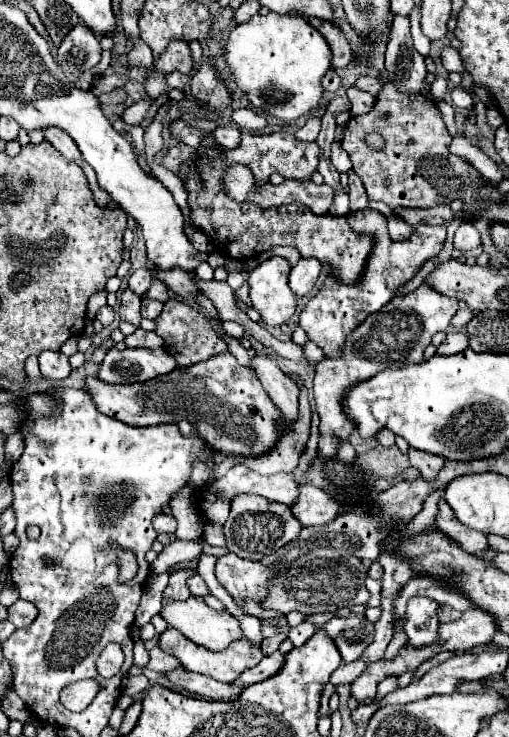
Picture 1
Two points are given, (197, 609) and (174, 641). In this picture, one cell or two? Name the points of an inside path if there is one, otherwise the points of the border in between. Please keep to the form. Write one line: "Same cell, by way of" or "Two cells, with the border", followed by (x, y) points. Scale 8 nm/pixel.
Two cells, with the border (170, 627), (178, 629), (187, 639), (197, 643), (197, 645), (208, 647), (211, 651), (225, 650), (235, 639), (242, 639), (244, 637)

